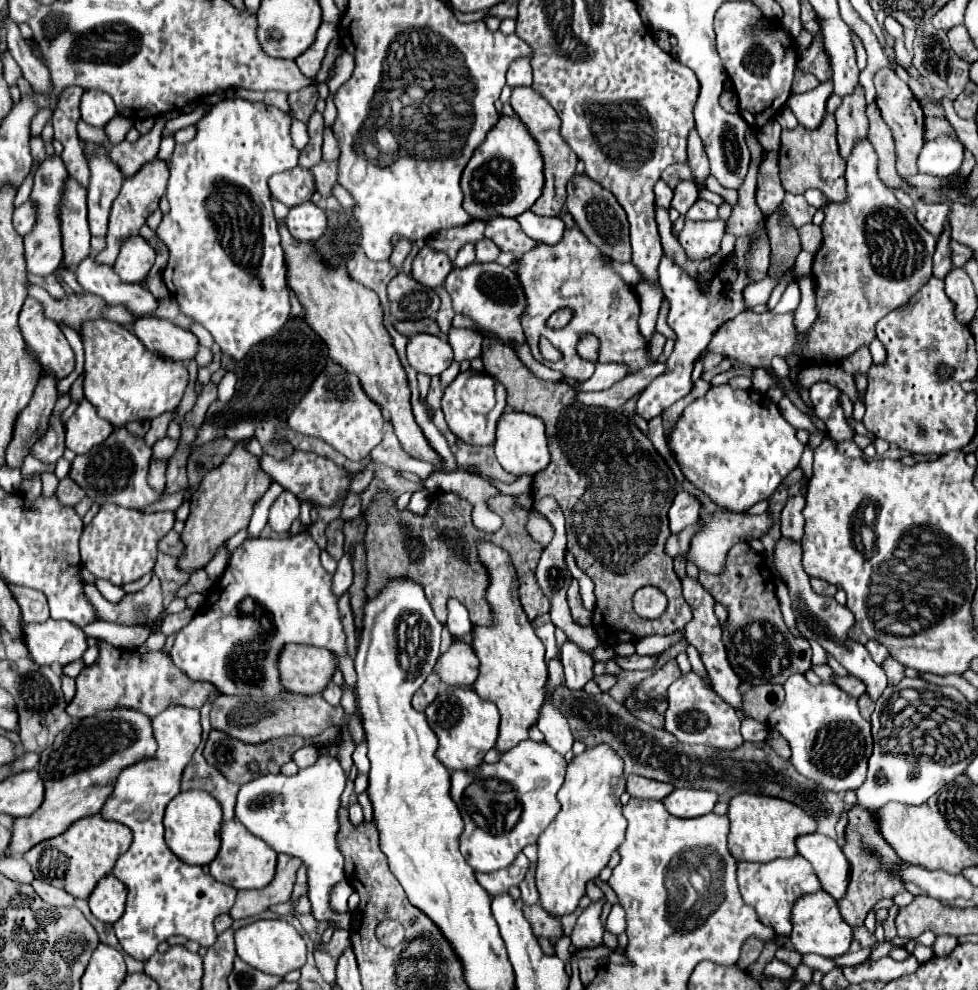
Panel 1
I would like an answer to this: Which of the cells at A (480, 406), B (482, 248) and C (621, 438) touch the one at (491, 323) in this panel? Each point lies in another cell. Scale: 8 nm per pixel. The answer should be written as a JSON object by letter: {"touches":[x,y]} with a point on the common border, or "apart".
{"A":"apart","B":{"touches":[485,261]},"C":{"touches":[504,343]}}

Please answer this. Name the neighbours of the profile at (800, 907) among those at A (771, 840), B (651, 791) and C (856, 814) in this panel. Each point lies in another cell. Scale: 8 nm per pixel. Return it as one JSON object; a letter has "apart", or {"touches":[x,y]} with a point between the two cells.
{"A":"apart","B":"apart","C":{"touches":[842,917]}}

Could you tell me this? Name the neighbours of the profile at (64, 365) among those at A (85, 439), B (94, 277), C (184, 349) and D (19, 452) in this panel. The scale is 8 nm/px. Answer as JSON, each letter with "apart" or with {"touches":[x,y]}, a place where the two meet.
{"A":"apart","B":"apart","C":"apart","D":{"touches":[51,374]}}

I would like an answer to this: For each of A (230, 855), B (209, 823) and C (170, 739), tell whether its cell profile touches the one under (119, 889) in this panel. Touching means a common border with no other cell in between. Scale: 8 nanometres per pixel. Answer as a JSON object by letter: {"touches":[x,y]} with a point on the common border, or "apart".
{"A":"apart","B":"apart","C":{"touches":[126,895]}}

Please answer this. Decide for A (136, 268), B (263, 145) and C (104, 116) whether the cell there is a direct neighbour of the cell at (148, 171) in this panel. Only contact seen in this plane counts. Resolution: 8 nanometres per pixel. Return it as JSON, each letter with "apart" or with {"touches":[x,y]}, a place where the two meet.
{"A":{"touches":[121,244]},"B":{"touches":[168,177]},"C":"apart"}

